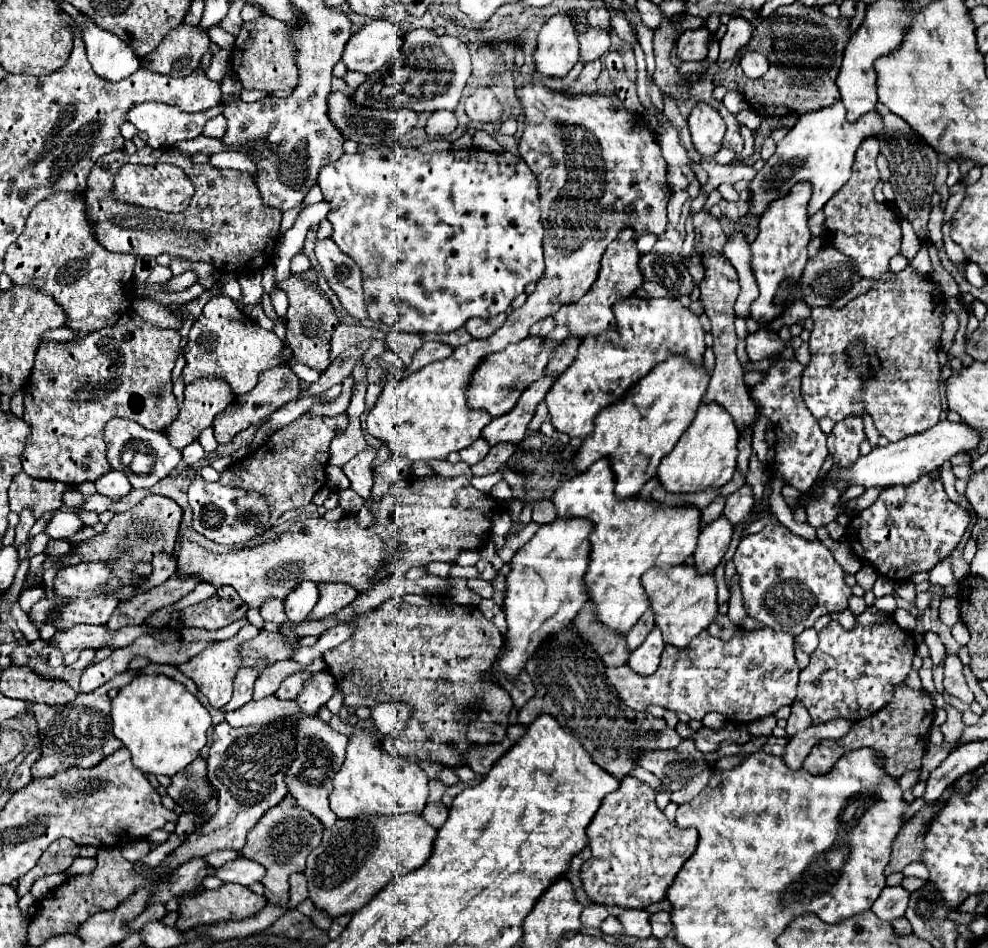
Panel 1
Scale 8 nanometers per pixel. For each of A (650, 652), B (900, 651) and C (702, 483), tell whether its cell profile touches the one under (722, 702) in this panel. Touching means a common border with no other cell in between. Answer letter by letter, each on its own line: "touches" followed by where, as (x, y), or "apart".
A: touches (653, 672)
B: touches (796, 685)
C: apart

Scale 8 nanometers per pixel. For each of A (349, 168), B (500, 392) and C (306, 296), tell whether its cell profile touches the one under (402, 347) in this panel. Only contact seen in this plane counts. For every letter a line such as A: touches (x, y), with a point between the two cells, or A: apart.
A: touches (406, 331)
B: apart
C: apart

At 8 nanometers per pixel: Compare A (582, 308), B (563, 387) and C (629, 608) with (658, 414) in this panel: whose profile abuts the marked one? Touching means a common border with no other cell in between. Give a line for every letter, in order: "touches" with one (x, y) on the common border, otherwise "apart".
A: apart
B: touches (638, 382)
C: touches (614, 478)

